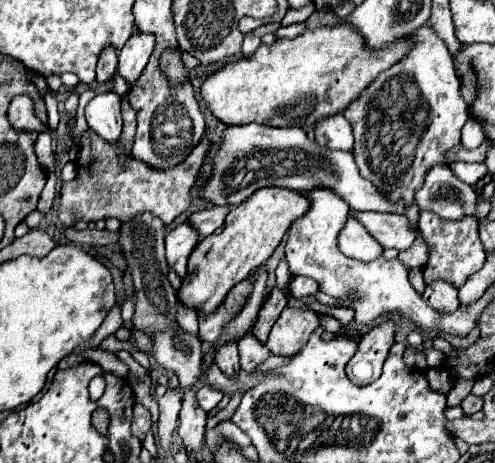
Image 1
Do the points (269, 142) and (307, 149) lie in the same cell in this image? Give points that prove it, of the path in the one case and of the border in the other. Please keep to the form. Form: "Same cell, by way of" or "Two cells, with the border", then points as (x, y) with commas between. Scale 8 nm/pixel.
Same cell, by way of (302, 145)

